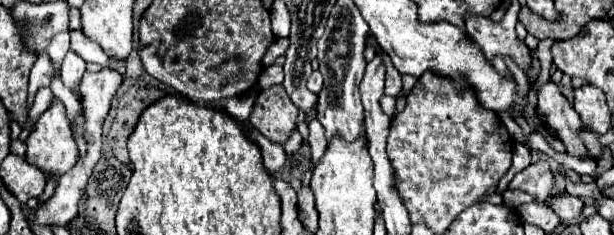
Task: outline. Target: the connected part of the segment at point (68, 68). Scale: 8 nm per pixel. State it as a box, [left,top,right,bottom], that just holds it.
[61,51,85,89]

